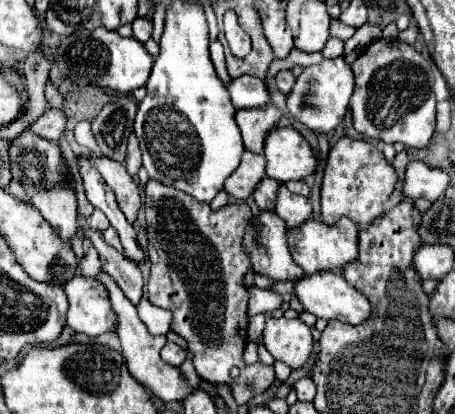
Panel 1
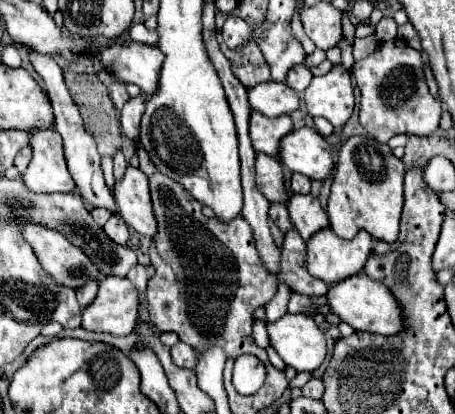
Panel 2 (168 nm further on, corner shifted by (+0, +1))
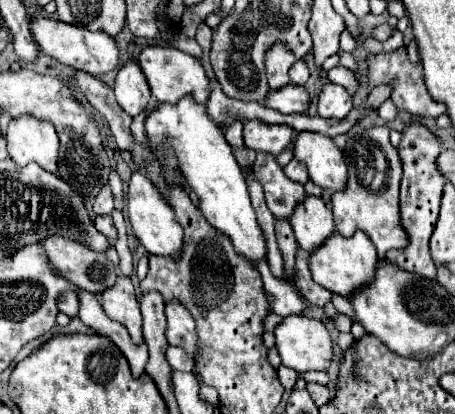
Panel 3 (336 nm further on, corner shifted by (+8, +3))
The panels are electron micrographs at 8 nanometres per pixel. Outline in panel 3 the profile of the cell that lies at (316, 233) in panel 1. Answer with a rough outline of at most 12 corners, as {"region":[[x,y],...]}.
{"region":[[360,230],[310,258],[316,284],[344,298],[368,286],[376,248]]}

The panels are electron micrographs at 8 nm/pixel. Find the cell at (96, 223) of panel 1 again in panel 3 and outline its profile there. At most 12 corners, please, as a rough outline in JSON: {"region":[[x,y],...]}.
{"region":[[108,186],[96,196],[94,212],[112,214],[114,200]]}

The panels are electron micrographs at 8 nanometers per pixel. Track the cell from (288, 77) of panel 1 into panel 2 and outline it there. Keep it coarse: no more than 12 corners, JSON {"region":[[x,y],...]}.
{"region":[[304,64],[288,70],[286,84],[304,92],[312,80]]}

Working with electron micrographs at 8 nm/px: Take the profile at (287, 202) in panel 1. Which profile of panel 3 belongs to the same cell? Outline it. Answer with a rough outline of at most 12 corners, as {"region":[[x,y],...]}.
{"region":[[306,196],[290,224],[298,246],[314,252],[336,232],[322,198]]}

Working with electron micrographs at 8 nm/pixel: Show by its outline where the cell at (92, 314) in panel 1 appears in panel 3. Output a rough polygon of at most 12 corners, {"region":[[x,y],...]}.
{"region":[[118,276],[100,294],[104,312],[142,344],[142,314],[132,280]]}

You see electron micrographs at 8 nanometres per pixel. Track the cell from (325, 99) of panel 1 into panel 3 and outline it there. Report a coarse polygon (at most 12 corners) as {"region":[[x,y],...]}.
{"region":[[326,84],[318,98],[322,118],[342,120],[352,110],[350,94]]}

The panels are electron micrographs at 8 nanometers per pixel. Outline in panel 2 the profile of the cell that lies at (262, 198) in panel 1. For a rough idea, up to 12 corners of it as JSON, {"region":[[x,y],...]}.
{"region":[[272,202],[268,216],[282,232],[292,228],[286,204]]}

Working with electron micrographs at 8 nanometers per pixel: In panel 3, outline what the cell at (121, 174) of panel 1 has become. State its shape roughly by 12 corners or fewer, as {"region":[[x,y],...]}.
{"region":[[132,172],[128,216],[154,256],[178,260],[184,230],[158,188]]}

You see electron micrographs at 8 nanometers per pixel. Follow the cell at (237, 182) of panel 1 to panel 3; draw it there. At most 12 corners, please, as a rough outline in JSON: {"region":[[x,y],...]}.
{"region":[[260,152],[252,172],[270,212],[290,220],[306,198],[272,154]]}

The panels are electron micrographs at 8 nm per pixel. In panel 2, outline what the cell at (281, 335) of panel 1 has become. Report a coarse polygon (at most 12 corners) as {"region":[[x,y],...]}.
{"region":[[306,314],[270,322],[270,346],[296,372],[326,358],[326,338]]}

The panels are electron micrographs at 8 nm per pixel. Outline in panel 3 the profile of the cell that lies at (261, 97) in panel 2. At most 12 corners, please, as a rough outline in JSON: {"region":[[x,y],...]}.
{"region":[[304,86],[268,92],[264,106],[306,114],[312,98]]}

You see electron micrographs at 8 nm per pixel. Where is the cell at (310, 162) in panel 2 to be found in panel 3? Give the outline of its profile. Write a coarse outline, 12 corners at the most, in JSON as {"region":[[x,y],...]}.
{"region":[[300,132],[294,156],[310,180],[346,188],[348,168],[332,138]]}

